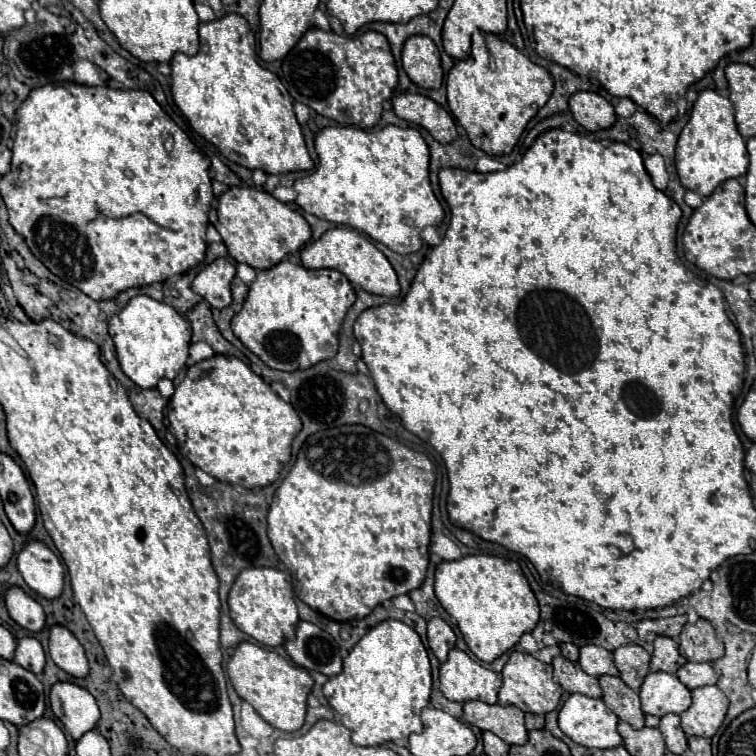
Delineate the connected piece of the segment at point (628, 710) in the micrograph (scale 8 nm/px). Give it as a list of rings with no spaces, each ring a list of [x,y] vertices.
[[[599,676],[599,684],[601,684],[601,690],[603,690],[601,700],[619,716],[619,720],[631,724],[633,728],[645,726],[645,714],[641,712],[637,692],[633,692],[617,676]]]

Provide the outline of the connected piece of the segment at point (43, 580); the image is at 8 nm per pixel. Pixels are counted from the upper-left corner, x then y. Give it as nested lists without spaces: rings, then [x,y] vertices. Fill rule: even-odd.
[[[29,540],[17,556],[17,566],[23,580],[37,596],[55,600],[63,594],[63,566],[59,558],[43,542]]]

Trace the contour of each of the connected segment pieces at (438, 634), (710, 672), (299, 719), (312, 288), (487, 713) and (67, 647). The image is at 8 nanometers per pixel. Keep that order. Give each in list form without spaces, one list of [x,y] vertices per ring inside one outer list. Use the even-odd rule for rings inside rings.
[[[431,618],[427,622],[427,642],[439,662],[447,660],[447,652],[455,646],[455,634],[449,624],[441,618]]]
[[[687,662],[677,670],[677,676],[689,690],[717,682],[717,674],[707,662]]]
[[[241,642],[227,664],[227,674],[235,692],[247,700],[255,712],[273,728],[283,732],[297,732],[303,726],[307,712],[307,694],[313,684],[307,670],[293,662],[287,662],[271,650],[259,648],[251,642]]]
[[[281,260],[273,268],[257,270],[257,278],[249,286],[241,312],[233,316],[231,328],[243,346],[269,368],[293,372],[337,354],[337,334],[353,302],[355,290],[341,272],[309,270]]]
[[[469,700],[463,704],[465,722],[477,726],[479,730],[489,730],[503,742],[525,744],[527,728],[523,722],[523,712],[517,706],[485,704],[481,700]]]
[[[53,626],[49,634],[49,654],[53,662],[73,678],[87,678],[89,664],[83,646],[63,626]]]

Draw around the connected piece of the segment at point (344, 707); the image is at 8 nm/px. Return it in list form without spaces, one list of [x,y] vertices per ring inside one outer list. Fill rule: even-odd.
[[[385,620],[373,626],[343,660],[343,672],[327,680],[323,694],[329,706],[339,714],[341,724],[351,730],[351,740],[357,746],[381,746],[383,742],[409,738],[413,732],[421,732],[421,710],[429,704],[431,696],[431,664],[419,634],[399,620]]]

